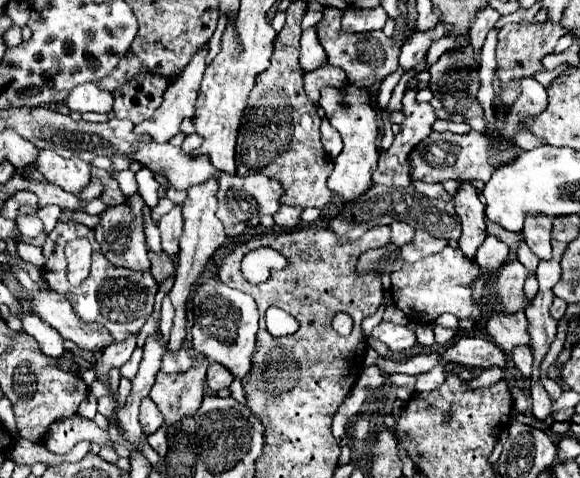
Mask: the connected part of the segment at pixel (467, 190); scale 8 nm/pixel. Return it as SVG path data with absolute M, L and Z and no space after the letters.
M459 180L459 190L453 196L453 204L455 204L455 212L463 226L463 234L459 238L459 248L463 250L463 254L469 260L473 260L475 250L483 244L483 240L487 236L485 222L483 222L485 206L479 200L477 188L467 180Z

